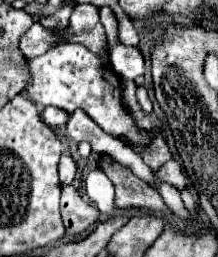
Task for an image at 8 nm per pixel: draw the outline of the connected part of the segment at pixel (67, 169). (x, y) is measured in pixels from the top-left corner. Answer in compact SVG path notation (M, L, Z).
M62 154L60 162L58 162L58 174L60 174L62 184L72 184L72 180L76 176L76 162L72 160L70 154Z

